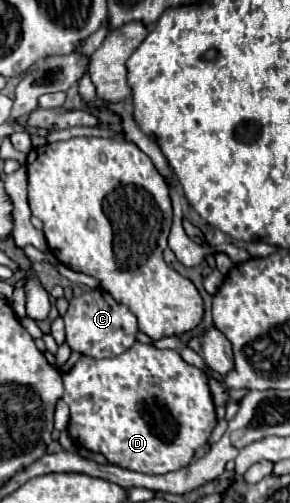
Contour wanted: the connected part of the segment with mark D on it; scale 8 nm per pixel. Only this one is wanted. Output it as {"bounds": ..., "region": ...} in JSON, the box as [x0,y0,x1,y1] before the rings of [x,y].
{"bounds":[63,342,217,474],"region":[[[135,342],[133,348],[115,358],[93,360],[83,356],[71,370],[63,374],[63,380],[63,400],[71,410],[67,428],[71,440],[79,448],[103,454],[111,464],[127,470],[143,474],[167,474],[185,468],[193,460],[195,450],[207,442],[217,424],[215,406],[209,392],[209,376],[203,370],[187,364],[177,350],[159,350],[153,344]]]}

